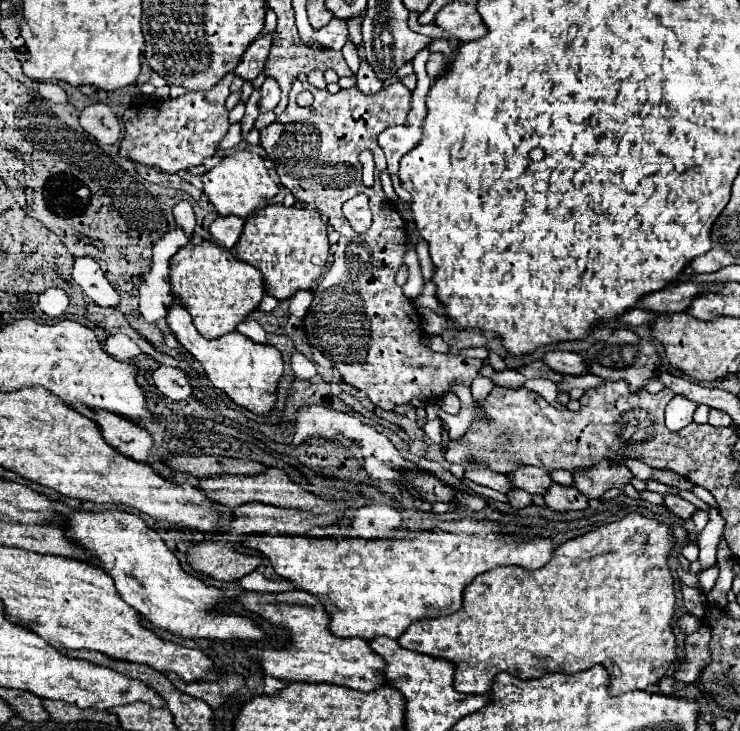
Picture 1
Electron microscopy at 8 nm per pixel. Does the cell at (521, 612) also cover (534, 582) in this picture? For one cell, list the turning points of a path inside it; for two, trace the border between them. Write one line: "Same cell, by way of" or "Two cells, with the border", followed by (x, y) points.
Same cell, by way of (533, 599)

